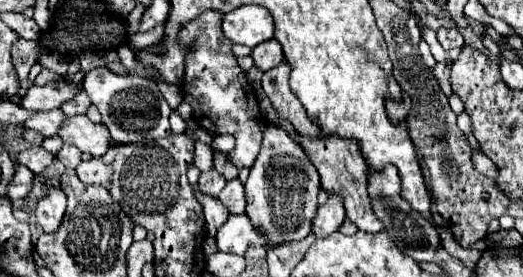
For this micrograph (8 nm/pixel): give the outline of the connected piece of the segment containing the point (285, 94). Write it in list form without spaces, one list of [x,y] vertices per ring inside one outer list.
[[[281,61],[277,67],[263,73],[261,85],[263,85],[265,95],[273,103],[273,109],[277,111],[277,115],[281,119],[291,121],[295,131],[301,137],[309,137],[309,139],[323,137],[323,135],[319,135],[319,127],[315,127],[315,123],[311,123],[311,119],[307,119],[303,105],[293,95],[291,87],[289,87],[289,73],[291,73],[291,67],[287,61]]]

